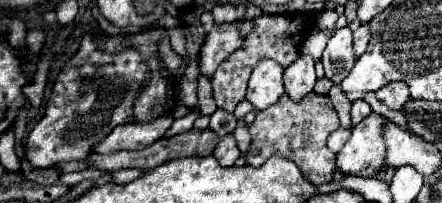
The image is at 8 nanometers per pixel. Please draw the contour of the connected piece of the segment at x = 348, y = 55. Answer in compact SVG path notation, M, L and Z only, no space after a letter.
M349 27L335 29L323 51L325 77L329 77L333 83L341 83L341 79L349 73L353 65L355 65L353 33Z

